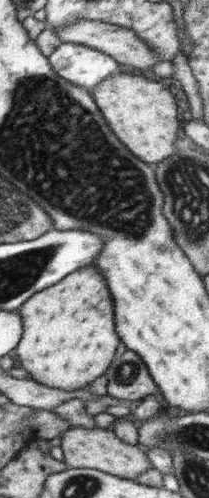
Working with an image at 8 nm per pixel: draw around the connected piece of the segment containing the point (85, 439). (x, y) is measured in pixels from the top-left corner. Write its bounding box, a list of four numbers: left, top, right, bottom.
[60,426,154,480]

